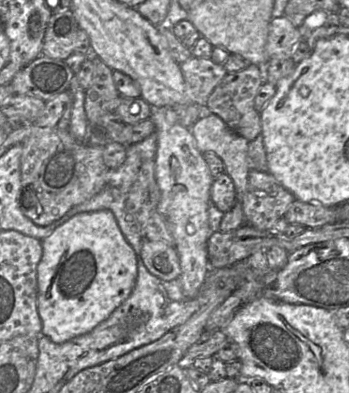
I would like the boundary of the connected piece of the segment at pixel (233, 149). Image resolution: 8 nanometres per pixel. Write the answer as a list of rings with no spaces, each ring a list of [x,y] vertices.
[[[213,113],[199,119],[190,130],[201,153],[213,152],[223,161],[225,174],[231,177],[235,186],[236,201],[242,204],[250,172],[249,141],[231,130],[219,116]]]

